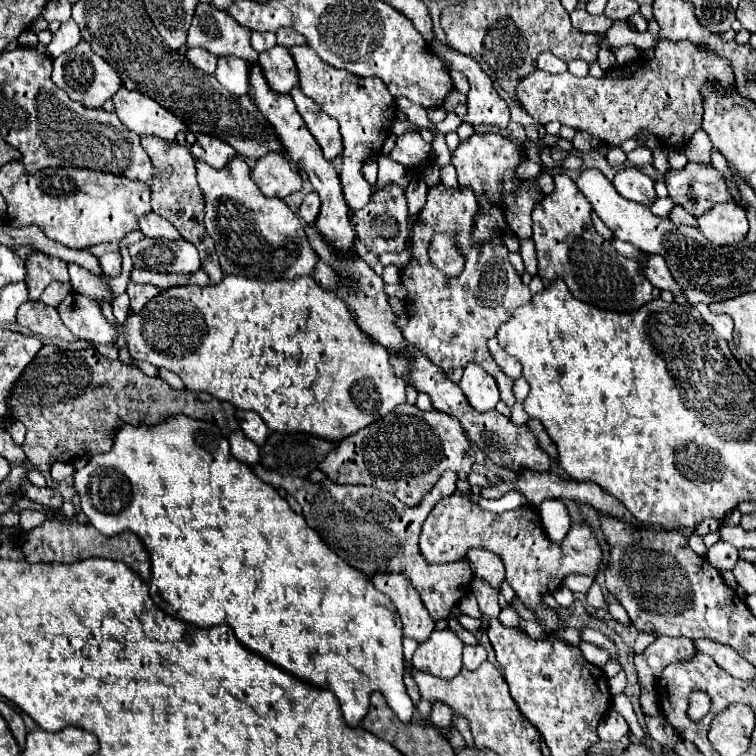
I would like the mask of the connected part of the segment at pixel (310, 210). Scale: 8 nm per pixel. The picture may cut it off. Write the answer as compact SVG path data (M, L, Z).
M310 193L300 205L300 215L306 223L312 223L312 219L318 217L318 213L320 213L320 197L316 193Z

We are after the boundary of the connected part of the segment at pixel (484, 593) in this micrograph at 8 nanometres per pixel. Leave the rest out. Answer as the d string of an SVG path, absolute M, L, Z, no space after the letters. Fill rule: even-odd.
M474 579L472 581L472 593L478 599L478 607L482 617L488 619L496 619L500 615L500 605L498 605L498 591L494 591L488 583L484 583L482 579Z

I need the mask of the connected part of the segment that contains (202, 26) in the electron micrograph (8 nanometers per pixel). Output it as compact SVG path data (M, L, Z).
M200 3L188 29L188 47L204 47L216 57L240 57L256 65L258 51L250 45L250 29L238 25L226 11Z

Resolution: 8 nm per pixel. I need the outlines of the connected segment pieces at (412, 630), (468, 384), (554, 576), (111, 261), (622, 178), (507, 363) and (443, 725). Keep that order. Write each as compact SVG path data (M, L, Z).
M376 573L372 577L372 583L394 603L404 625L404 637L424 643L434 631L434 621L424 609L424 603L420 601L420 595L412 587L412 583L408 583L400 573Z
M470 363L464 367L464 375L462 375L458 387L462 389L468 403L476 411L492 411L496 407L496 403L500 401L494 377L484 373L484 369L476 363Z
M457 493L440 499L422 525L420 553L428 563L450 563L460 561L470 547L492 551L502 559L506 567L506 583L514 589L516 597L526 607L536 611L540 625L548 633L564 627L564 623L554 611L542 605L542 595L554 593L570 573L584 573L594 577L602 559L600 545L586 523L572 525L562 543L552 543L542 529L536 507L526 505L516 511L490 513Z
M104 253L98 257L98 263L100 263L104 275L110 275L110 277L120 275L120 263L122 263L120 253Z
M636 167L620 169L612 183L614 183L616 191L622 197L626 197L630 201L636 201L636 203L650 205L658 197L656 191L654 191L654 181L646 173L642 173L640 169L636 169Z
M492 337L492 339L488 341L488 351L492 353L492 359L496 361L496 365L502 369L502 373L504 373L506 377L510 377L510 379L518 379L518 377L522 375L522 367L520 367L520 363L518 363L516 359L512 359L508 353L504 353L504 349L500 349L496 337Z
M434 701L434 707L432 707L432 713L430 713L430 719L434 721L436 729L440 729L440 735L448 739L448 731L454 727L450 707L444 705L444 703L440 703L440 701Z

